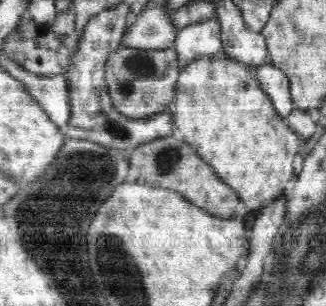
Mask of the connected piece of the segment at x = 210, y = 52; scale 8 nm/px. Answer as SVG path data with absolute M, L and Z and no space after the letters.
M214 17L195 22L177 31L173 47L178 54L178 65L181 68L191 64L199 56L213 56L222 50L221 25Z

